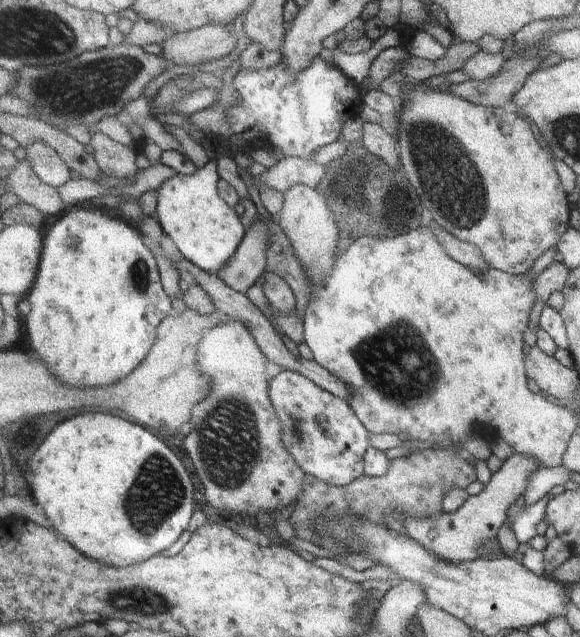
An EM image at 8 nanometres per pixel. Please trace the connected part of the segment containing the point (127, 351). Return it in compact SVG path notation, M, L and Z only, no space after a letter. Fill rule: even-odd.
M89 202L69 208L54 223L44 238L44 249L42 252L42 261L39 265L38 278L35 281L34 288L27 295L27 299L30 302L31 314L26 316L26 331L27 336L29 336L29 344L39 354L39 360L61 382L71 384L71 386L79 386L79 388L97 388L97 386L110 386L111 384L115 384L115 382L120 382L123 378L127 378L147 358L155 342L158 342L159 324L165 318L171 317L173 313L173 306L171 304L173 302L167 296L167 292L163 290L161 276L159 276L159 266L155 262L156 256L153 256L151 250L143 244L141 236L141 232L127 222L125 218L121 218L121 216L116 215L105 207L95 206Z

